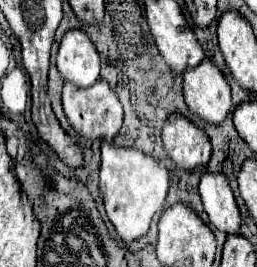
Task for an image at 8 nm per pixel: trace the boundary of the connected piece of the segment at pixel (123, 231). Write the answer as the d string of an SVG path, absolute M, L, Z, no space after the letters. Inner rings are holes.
M102 142L100 196L118 236L122 242L130 244L148 232L154 214L162 210L168 196L168 170L140 150L128 150Z

